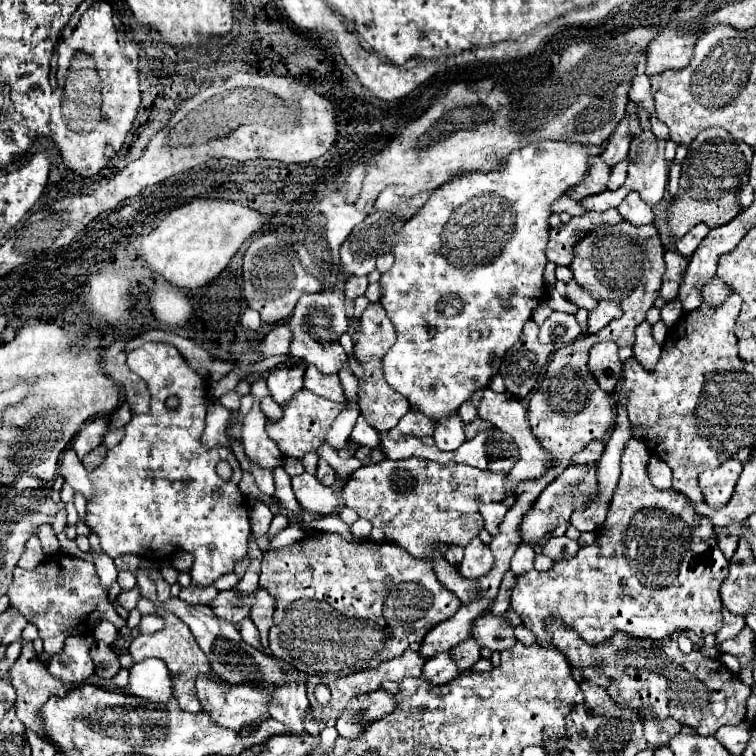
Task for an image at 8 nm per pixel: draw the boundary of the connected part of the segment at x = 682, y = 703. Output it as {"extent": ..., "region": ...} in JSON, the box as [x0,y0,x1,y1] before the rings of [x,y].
{"extent":[548,619,750,735],"region":[[[554,619],[548,621],[548,637],[568,657],[572,667],[582,669],[584,679],[604,687],[618,705],[628,705],[638,713],[652,709],[658,717],[672,717],[682,725],[690,725],[700,735],[714,735],[720,725],[740,725],[740,721],[744,721],[746,717],[746,701],[750,697],[750,687],[744,685],[734,673],[730,673],[718,659],[708,659],[700,651],[684,655],[674,639],[662,643],[616,633],[610,641],[602,645],[588,645],[572,629]]]}

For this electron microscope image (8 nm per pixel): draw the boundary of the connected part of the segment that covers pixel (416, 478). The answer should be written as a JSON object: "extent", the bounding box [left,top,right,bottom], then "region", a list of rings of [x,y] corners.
{"extent":[342,457,508,583],"region":[[[416,457],[400,461],[384,459],[376,465],[360,467],[342,487],[342,499],[360,517],[380,527],[386,541],[398,543],[416,559],[430,561],[438,581],[444,583],[444,575],[450,577],[452,567],[436,545],[466,547],[484,528],[478,507],[482,503],[502,501],[508,495],[504,487],[506,481],[508,473],[480,471],[458,463],[442,465]]]}

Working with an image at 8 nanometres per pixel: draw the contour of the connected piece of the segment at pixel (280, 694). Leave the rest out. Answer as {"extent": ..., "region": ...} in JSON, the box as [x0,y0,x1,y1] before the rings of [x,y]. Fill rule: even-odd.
{"extent":[270,669,308,735],"region":[[[290,669],[284,685],[272,693],[270,717],[286,727],[286,735],[304,735],[304,717],[308,715],[308,707],[306,681],[294,669]]]}

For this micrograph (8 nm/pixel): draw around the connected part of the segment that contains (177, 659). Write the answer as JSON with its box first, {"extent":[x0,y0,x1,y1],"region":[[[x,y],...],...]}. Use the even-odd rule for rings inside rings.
{"extent":[130,603,210,713],"region":[[[156,603],[156,615],[160,615],[164,619],[164,629],[152,633],[152,635],[138,635],[132,645],[130,645],[130,655],[134,659],[134,663],[140,663],[148,657],[156,657],[162,659],[172,675],[172,693],[174,699],[180,703],[180,709],[190,711],[190,713],[198,713],[202,711],[202,703],[196,697],[196,677],[210,673],[210,663],[206,653],[196,645],[196,639],[192,637],[188,625],[184,625],[184,621],[180,621],[174,613],[170,613],[166,607],[162,607],[160,603]]]}

